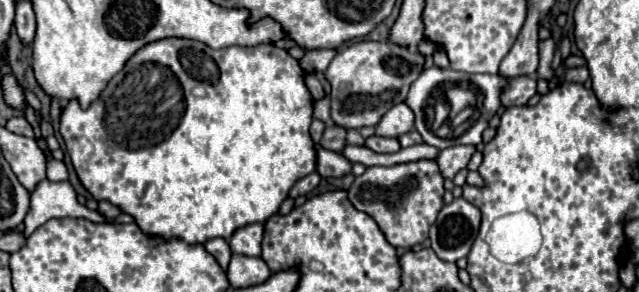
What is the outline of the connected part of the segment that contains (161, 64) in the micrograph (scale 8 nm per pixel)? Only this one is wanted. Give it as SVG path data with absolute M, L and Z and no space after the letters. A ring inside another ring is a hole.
M170 37L170 39L160 39L156 43L148 43L138 53L134 53L124 65L124 69L110 79L108 87L100 93L100 99L96 99L86 111L82 111L76 101L70 101L60 115L60 133L66 141L72 165L82 185L96 201L110 201L112 205L120 207L124 213L132 215L136 225L148 237L162 237L164 241L182 239L188 245L198 245L198 243L204 245L208 239L214 239L214 237L222 237L228 241L232 233L244 225L264 223L268 217L278 213L292 185L298 179L316 171L316 149L308 133L310 123L312 123L312 95L304 85L302 67L298 65L294 57L286 53L286 49L280 49L268 43L268 45L256 45L256 47L234 45L234 47L214 51L200 41ZM198 85L206 89L204 97L196 97L192 93L192 89Z

